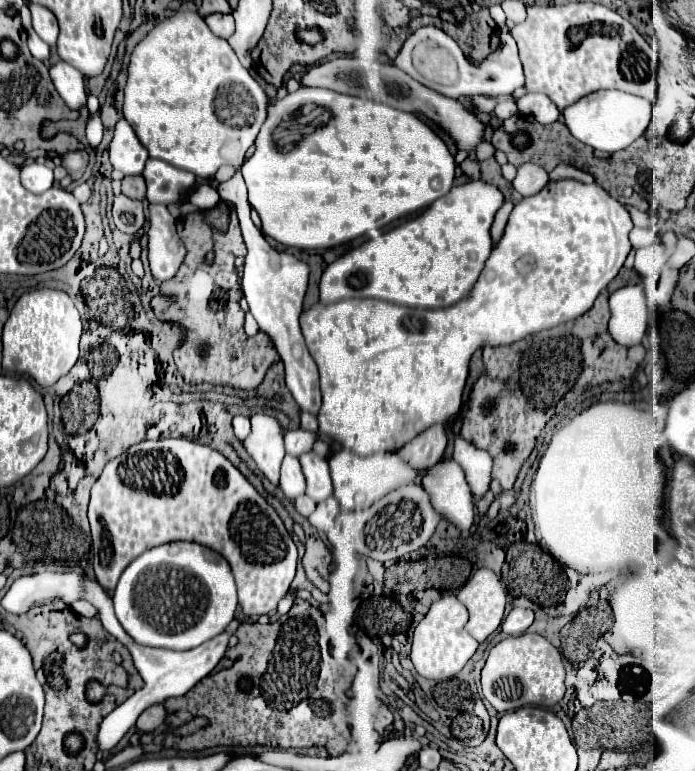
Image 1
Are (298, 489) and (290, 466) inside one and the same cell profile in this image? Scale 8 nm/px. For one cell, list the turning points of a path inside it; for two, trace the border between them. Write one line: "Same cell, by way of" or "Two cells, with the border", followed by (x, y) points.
Same cell, by way of (292, 478)

